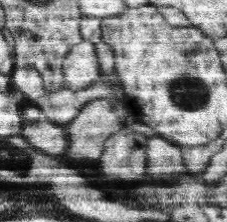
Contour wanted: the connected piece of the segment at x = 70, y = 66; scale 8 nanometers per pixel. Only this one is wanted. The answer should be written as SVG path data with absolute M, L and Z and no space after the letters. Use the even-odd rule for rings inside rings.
M84 39L72 46L64 61L65 87L80 90L100 77L101 68L96 45Z

